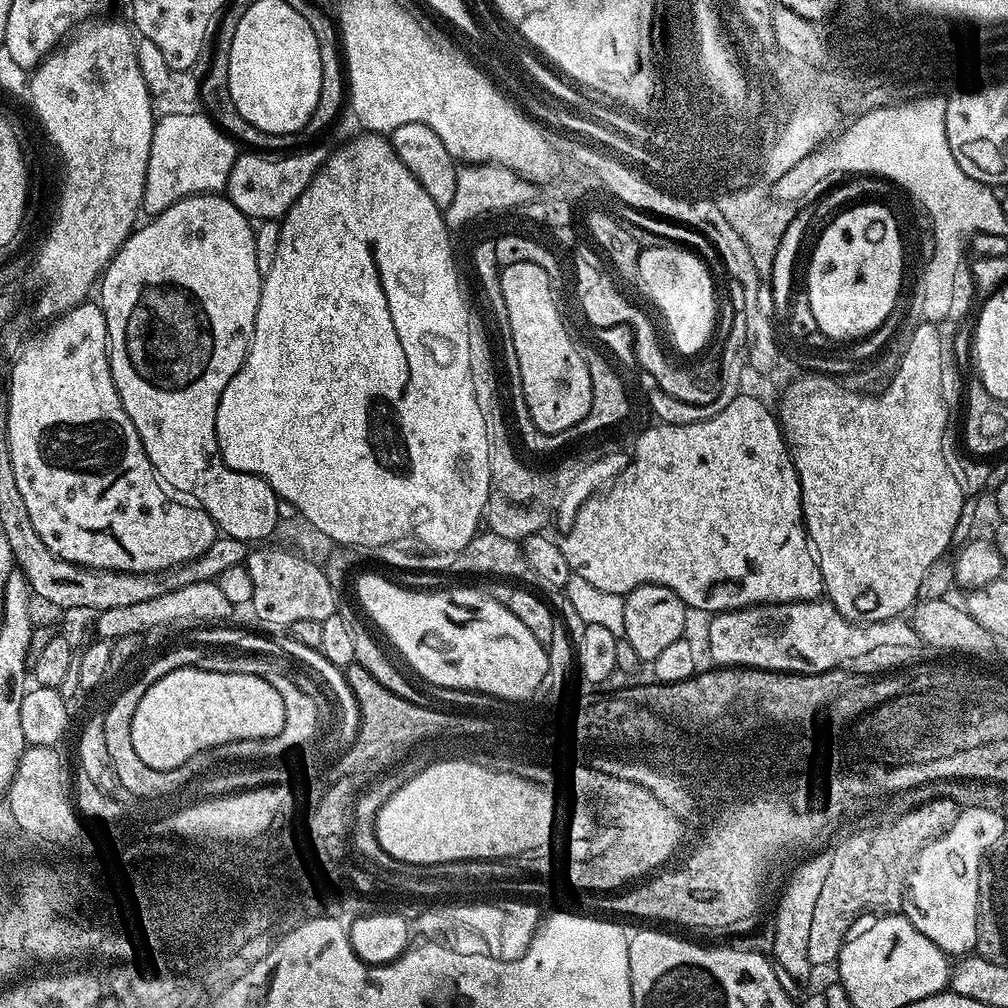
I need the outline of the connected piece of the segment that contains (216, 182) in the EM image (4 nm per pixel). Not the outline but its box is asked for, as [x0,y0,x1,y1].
[143,113,238,214]

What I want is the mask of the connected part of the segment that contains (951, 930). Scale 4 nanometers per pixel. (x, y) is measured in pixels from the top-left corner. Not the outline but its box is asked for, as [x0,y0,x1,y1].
[902,806,1000,958]

